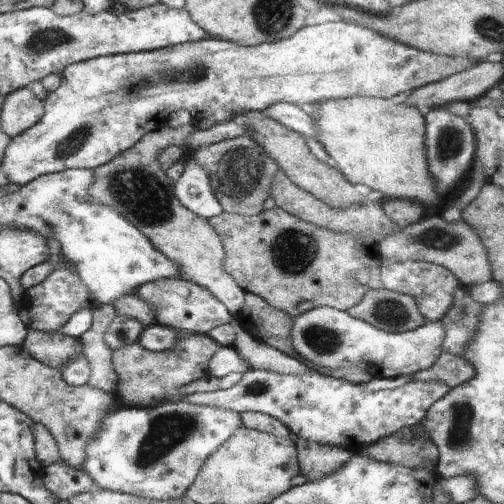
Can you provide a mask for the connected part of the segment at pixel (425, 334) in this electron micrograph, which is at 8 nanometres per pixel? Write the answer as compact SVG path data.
M324 306L297 316L290 334L292 348L298 352L300 359L316 365L319 371L356 368L372 378L396 378L430 368L442 354L442 340L446 332L444 324L439 322L424 323L410 331L386 332L350 316L346 311Z

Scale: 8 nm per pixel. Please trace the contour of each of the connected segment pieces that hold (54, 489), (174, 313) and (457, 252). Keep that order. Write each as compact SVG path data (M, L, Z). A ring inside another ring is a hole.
M61 460L44 469L44 486L58 500L68 500L84 492L102 492L103 490L88 476L87 472L84 472L83 468L68 466Z
M184 278L158 279L140 284L134 288L132 296L138 296L144 300L144 304L148 304L148 308L152 308L156 323L177 331L207 335L215 326L231 323L235 317L234 312L227 309L216 296L212 296L212 292Z
M441 215L426 216L418 222L398 230L396 234L384 238L379 245L381 258L394 264L402 264L405 260L424 261L444 266L460 280L462 286L492 281L492 268L487 259L486 248L480 242L480 236L464 220L446 222Z

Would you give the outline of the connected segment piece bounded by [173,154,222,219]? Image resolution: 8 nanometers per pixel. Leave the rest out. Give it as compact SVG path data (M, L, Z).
M193 155L186 156L185 169L178 182L173 185L173 192L180 204L200 216L212 218L222 212L219 200L216 200L208 172L194 160Z

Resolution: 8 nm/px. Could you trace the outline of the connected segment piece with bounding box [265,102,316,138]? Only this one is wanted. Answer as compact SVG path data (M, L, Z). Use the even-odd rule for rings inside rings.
M276 102L276 104L268 107L265 112L269 118L276 120L282 126L286 126L288 130L298 132L300 136L304 136L305 138L316 137L316 120L312 124L312 116L306 114L300 105L299 108L296 108L296 104Z

